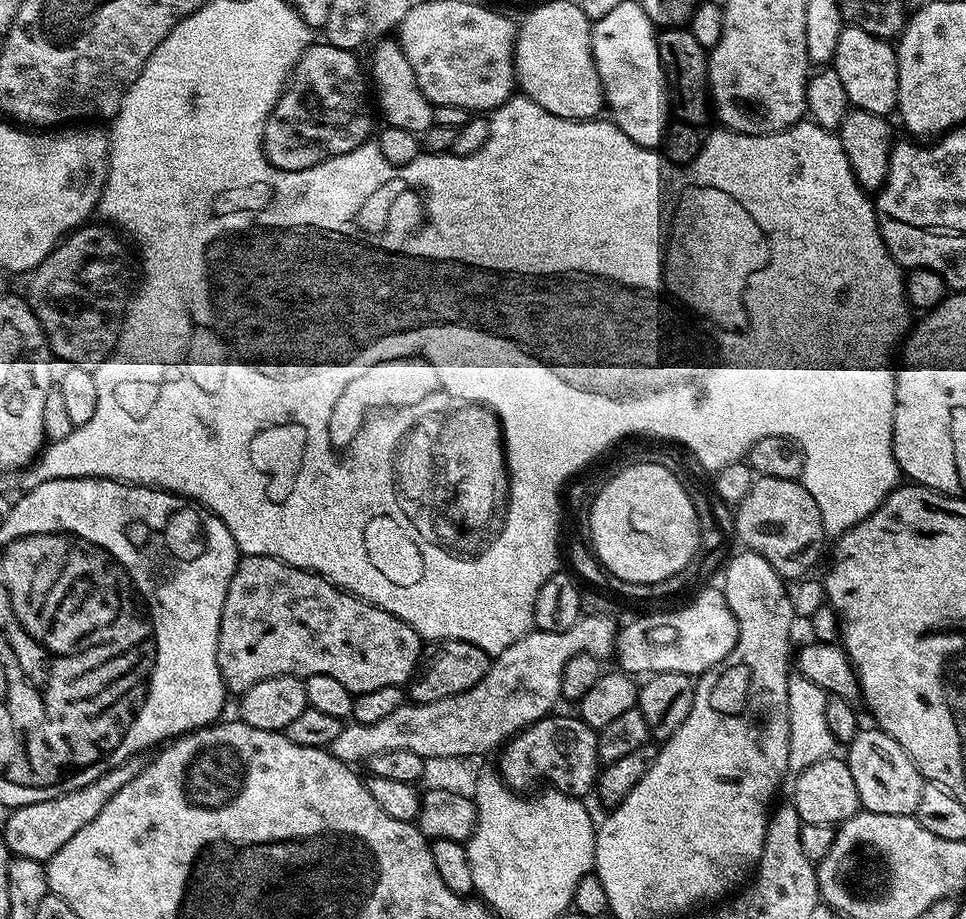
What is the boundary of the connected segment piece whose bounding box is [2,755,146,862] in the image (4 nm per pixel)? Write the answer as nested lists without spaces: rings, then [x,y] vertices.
[[[143,755],[131,756],[109,772],[102,772],[86,786],[71,789],[61,796],[49,796],[42,802],[13,807],[2,832],[9,853],[12,856],[47,862],[51,856],[58,854],[58,850],[62,850],[62,846],[66,846],[66,842],[70,842],[70,838],[74,838],[74,834],[78,834],[78,830],[82,830],[82,826],[94,822],[94,818],[102,814],[102,806],[106,806],[106,802],[110,802],[110,798],[114,798],[114,794],[118,794],[126,782],[137,777],[145,763]]]

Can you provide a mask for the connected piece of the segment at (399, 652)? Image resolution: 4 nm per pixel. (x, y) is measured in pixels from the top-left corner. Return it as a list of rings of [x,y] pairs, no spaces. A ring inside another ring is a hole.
[[[244,556],[237,559],[236,569],[226,590],[222,618],[218,630],[216,661],[220,677],[229,693],[250,690],[258,682],[275,676],[330,674],[353,694],[382,690],[382,686],[399,688],[407,685],[420,660],[422,638],[406,622],[394,614],[353,596],[326,576],[307,568],[295,568],[285,560],[269,556]]]

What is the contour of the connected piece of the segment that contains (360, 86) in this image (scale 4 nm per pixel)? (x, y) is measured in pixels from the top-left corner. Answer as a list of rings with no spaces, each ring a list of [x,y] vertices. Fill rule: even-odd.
[[[309,43],[306,51],[298,58],[284,91],[273,106],[272,113],[268,115],[268,121],[264,123],[264,156],[269,164],[282,170],[297,172],[313,168],[324,160],[349,153],[367,143],[374,132],[368,80],[357,60],[358,56],[330,43],[319,43]]]

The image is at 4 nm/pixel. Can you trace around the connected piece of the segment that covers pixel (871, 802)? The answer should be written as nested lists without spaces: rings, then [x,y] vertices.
[[[869,726],[868,729],[865,727],[858,731],[846,750],[850,774],[854,774],[854,786],[858,786],[858,798],[863,811],[895,816],[915,813],[922,777],[906,750],[902,750],[894,738],[875,726]]]

